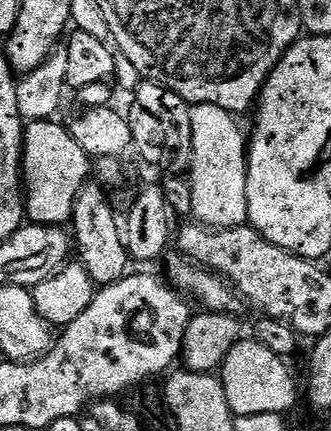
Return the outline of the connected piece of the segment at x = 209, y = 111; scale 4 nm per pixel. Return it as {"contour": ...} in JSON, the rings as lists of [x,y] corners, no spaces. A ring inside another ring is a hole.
{"contour":[[[194,105],[191,106],[191,110],[192,110],[192,114],[190,115],[190,123],[192,124],[192,168],[190,170],[190,178],[192,177],[192,213],[195,218],[195,220],[197,222],[199,222],[199,224],[201,226],[205,226],[210,230],[239,230],[239,225],[241,224],[242,226],[245,224],[245,222],[247,222],[248,220],[248,147],[246,144],[246,133],[244,130],[244,133],[242,130],[240,130],[240,125],[237,120],[237,118],[235,116],[233,116],[233,114],[231,113],[227,113],[226,110],[224,110],[222,107],[218,107],[217,105]]]}

